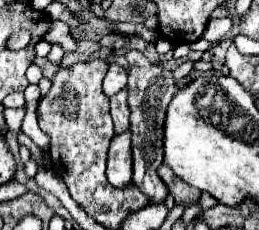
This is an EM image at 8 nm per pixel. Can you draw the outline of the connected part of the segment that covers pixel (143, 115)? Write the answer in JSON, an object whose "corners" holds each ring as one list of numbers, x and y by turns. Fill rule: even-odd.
{"corners":[[136,50,126,54,130,62,128,74,128,104,130,104,130,132,132,132,132,152,134,152,134,184,150,196,152,204,164,202,168,188,156,174,158,166,164,162,164,140,162,140,162,126,166,120,166,108,176,94,176,82,170,70,154,66,148,58]]}

